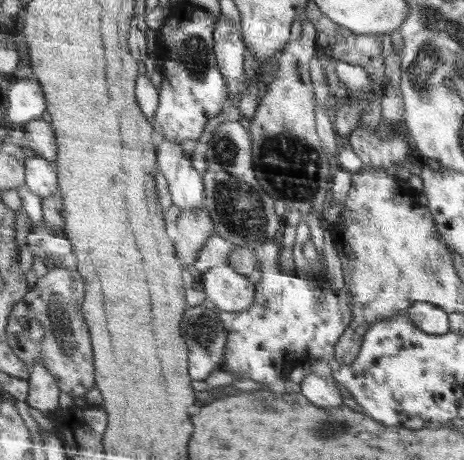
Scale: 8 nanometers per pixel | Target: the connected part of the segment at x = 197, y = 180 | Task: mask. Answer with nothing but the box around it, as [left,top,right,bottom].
[158,140,204,212]

